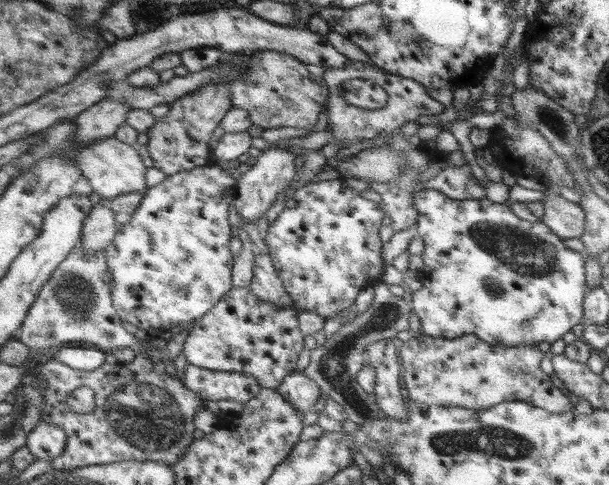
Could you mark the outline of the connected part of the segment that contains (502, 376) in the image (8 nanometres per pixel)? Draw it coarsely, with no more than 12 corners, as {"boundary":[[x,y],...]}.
{"boundary":[[417,333],[403,343],[407,398],[483,410],[574,408],[535,345]]}

